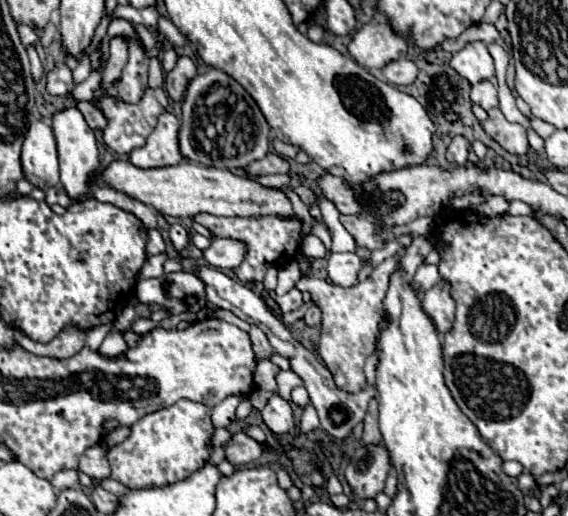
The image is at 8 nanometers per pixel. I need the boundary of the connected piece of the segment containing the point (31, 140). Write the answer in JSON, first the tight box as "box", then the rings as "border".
{"box":[20,120,60,190],"border":[[[34,120],[30,124],[22,144],[20,160],[22,160],[22,172],[32,186],[46,190],[60,182],[56,138],[52,128],[42,120]]]}

